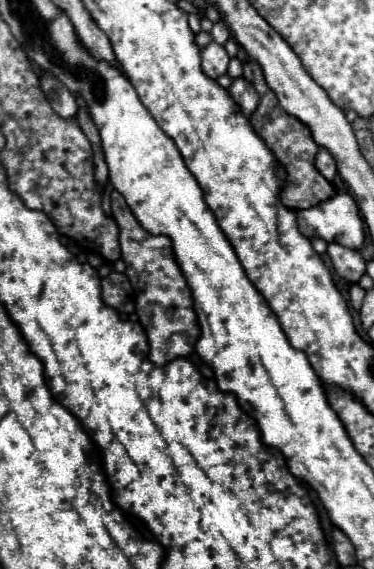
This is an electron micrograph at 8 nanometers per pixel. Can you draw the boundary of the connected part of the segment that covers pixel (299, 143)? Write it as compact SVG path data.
M244 62L244 78L248 82L252 82L252 86L256 88L256 92L260 94L260 106L256 108L256 112L250 116L250 124L254 126L254 130L260 134L260 138L266 142L266 146L274 152L276 160L286 168L288 172L288 178L286 178L286 186L280 194L280 200L286 208L290 210L306 210L306 208L312 208L314 204L320 204L328 198L332 198L336 194L332 182L328 182L314 166L314 160L316 160L316 154L320 150L320 146L314 142L312 138L312 132L306 128L306 124L302 124L298 118L286 114L274 92L268 88L266 80L264 80L264 74L262 74L262 68L260 64L256 62Z

